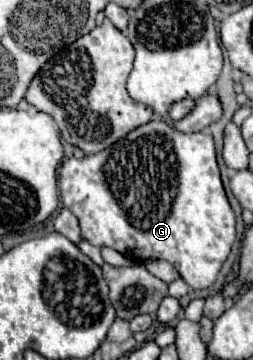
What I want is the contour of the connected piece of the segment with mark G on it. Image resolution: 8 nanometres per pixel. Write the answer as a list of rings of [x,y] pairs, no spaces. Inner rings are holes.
[[[151,120],[135,128],[103,152],[87,154],[81,160],[63,160],[59,168],[59,190],[63,206],[77,216],[87,242],[99,248],[109,246],[133,262],[143,258],[167,260],[193,290],[215,284],[235,242],[235,214],[219,178],[213,138],[203,132],[179,132],[163,120]]]

